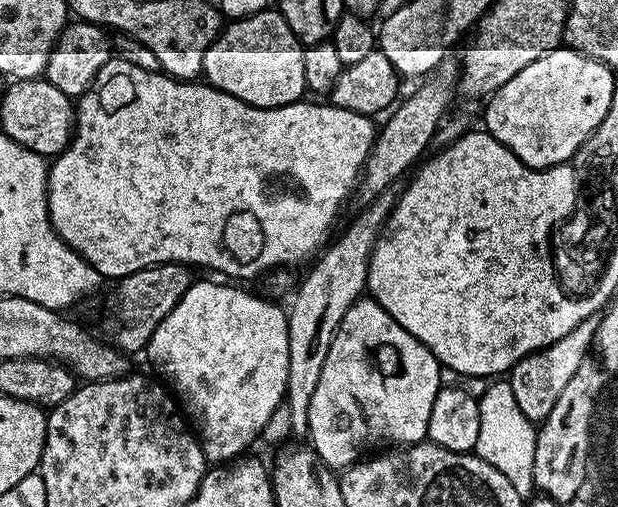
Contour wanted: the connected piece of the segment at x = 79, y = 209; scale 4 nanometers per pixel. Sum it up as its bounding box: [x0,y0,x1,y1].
[47,58,377,282]

